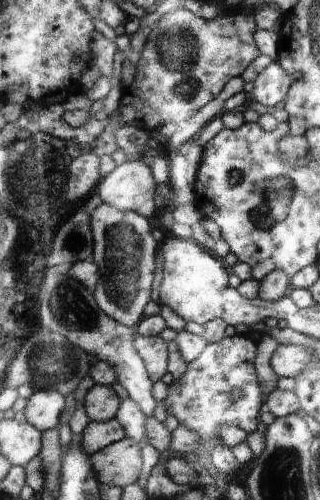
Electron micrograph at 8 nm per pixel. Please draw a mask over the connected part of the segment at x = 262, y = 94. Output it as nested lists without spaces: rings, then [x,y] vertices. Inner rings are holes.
[[[274,60],[271,66],[257,80],[254,80],[253,98],[271,106],[272,110],[273,106],[286,102],[295,81],[296,78],[290,75],[277,60]]]

